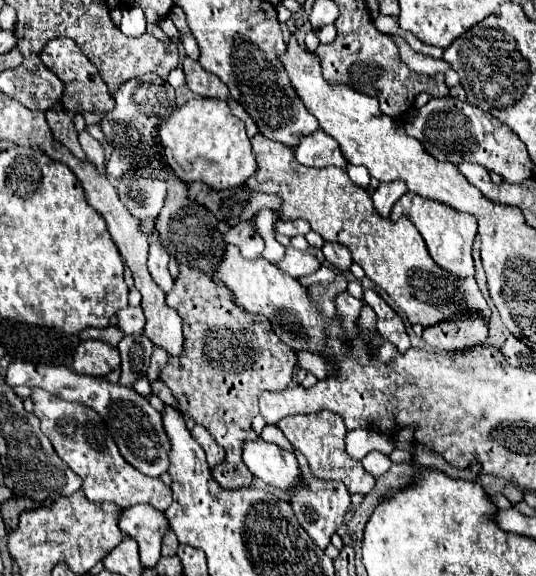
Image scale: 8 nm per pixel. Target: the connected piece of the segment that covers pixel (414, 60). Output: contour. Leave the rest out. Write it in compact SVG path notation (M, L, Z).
M392 36L392 38L398 42L398 46L402 46L402 58L406 58L406 64L410 64L410 70L414 70L418 74L434 76L434 74L444 74L444 72L448 72L452 68L444 60L436 60L432 56L424 56L424 54L412 52L410 46L406 42L402 42L398 36Z

